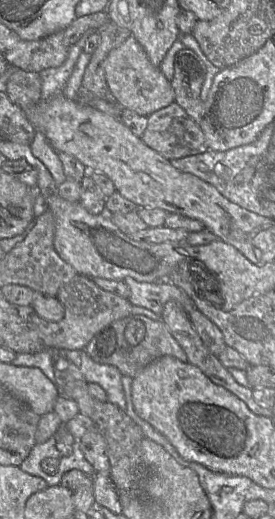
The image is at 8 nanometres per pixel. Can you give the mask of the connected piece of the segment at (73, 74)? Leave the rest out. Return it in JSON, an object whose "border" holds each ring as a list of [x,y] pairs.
{"border":[[[87,30],[80,39],[69,46],[69,52],[62,65],[40,72],[42,100],[63,94],[68,99],[80,100],[80,89],[90,55],[83,52],[88,37],[96,30]]]}

